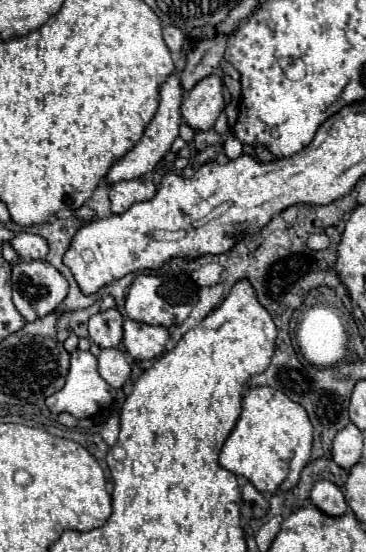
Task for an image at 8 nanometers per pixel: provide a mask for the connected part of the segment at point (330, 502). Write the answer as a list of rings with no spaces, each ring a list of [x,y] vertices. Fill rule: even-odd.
[[[317,481],[311,489],[311,503],[329,517],[341,517],[347,511],[347,501],[331,481]]]

